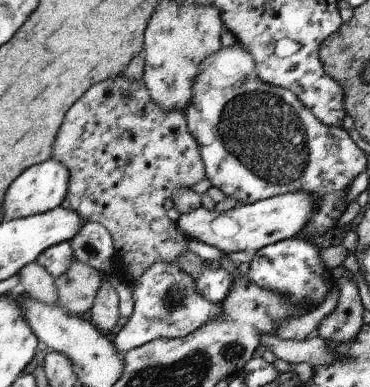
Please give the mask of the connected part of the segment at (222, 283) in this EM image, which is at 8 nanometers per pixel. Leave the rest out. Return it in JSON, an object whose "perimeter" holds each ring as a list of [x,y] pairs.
{"perimeter":[[[220,267],[218,270],[204,269],[202,276],[196,280],[198,292],[213,303],[223,303],[234,284],[231,272]]]}

